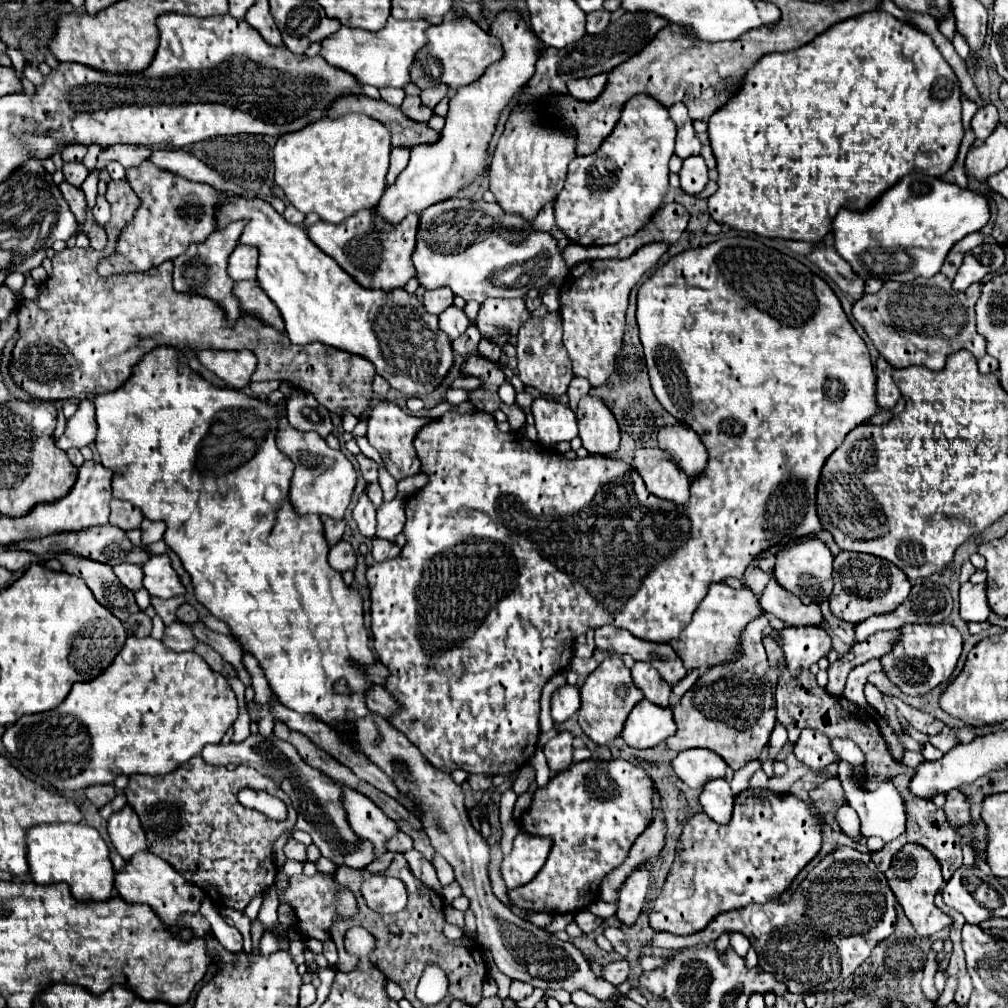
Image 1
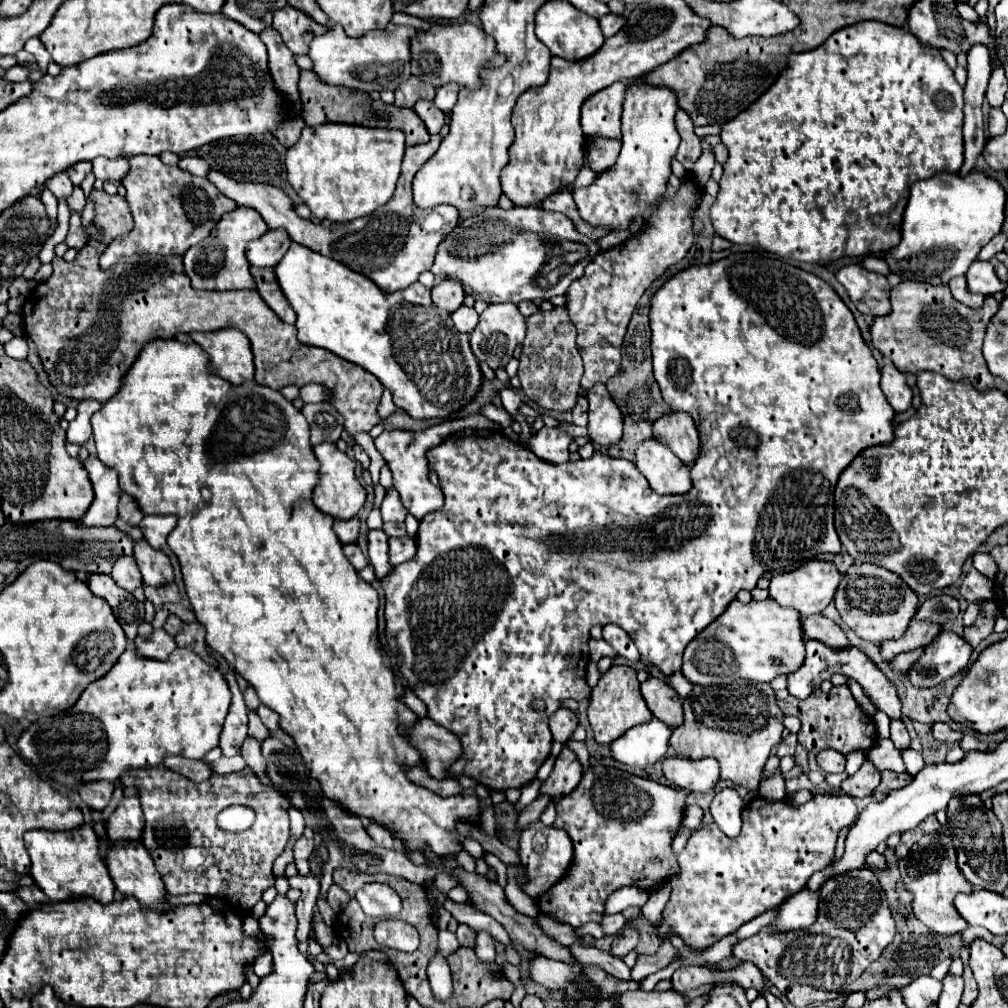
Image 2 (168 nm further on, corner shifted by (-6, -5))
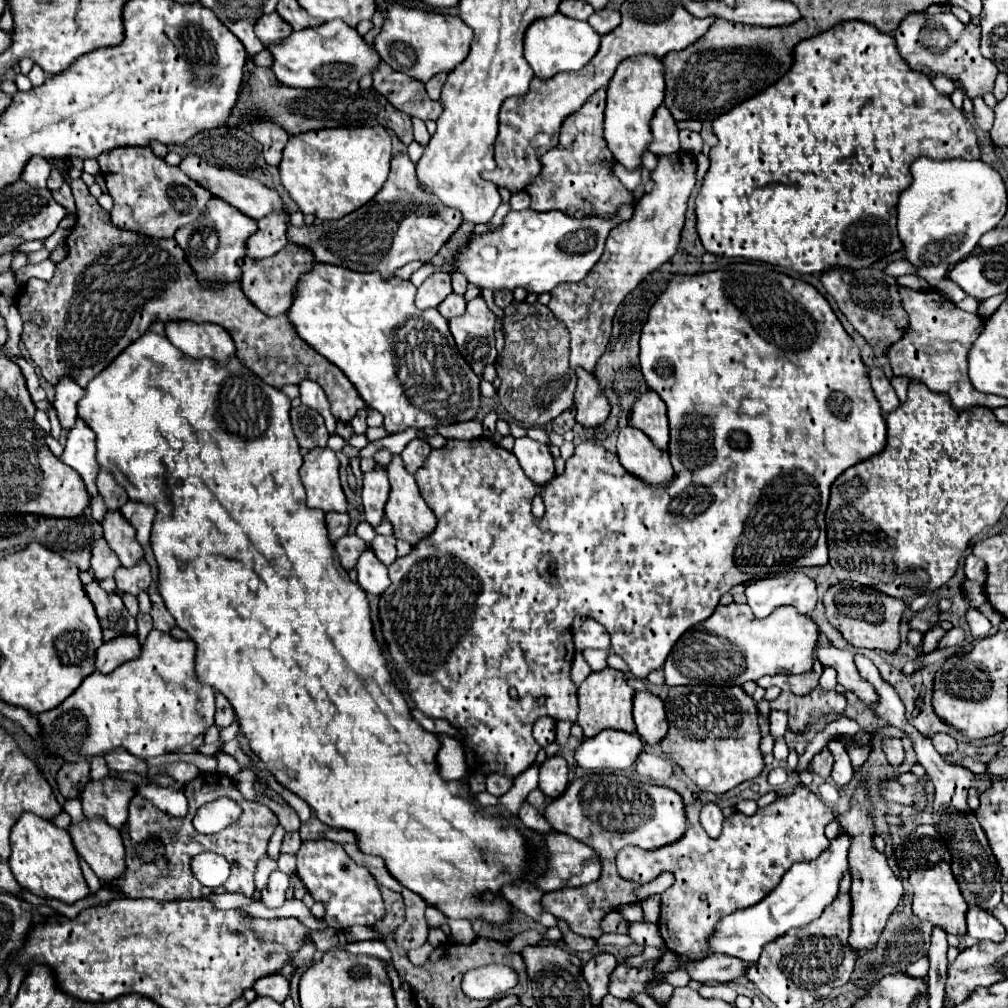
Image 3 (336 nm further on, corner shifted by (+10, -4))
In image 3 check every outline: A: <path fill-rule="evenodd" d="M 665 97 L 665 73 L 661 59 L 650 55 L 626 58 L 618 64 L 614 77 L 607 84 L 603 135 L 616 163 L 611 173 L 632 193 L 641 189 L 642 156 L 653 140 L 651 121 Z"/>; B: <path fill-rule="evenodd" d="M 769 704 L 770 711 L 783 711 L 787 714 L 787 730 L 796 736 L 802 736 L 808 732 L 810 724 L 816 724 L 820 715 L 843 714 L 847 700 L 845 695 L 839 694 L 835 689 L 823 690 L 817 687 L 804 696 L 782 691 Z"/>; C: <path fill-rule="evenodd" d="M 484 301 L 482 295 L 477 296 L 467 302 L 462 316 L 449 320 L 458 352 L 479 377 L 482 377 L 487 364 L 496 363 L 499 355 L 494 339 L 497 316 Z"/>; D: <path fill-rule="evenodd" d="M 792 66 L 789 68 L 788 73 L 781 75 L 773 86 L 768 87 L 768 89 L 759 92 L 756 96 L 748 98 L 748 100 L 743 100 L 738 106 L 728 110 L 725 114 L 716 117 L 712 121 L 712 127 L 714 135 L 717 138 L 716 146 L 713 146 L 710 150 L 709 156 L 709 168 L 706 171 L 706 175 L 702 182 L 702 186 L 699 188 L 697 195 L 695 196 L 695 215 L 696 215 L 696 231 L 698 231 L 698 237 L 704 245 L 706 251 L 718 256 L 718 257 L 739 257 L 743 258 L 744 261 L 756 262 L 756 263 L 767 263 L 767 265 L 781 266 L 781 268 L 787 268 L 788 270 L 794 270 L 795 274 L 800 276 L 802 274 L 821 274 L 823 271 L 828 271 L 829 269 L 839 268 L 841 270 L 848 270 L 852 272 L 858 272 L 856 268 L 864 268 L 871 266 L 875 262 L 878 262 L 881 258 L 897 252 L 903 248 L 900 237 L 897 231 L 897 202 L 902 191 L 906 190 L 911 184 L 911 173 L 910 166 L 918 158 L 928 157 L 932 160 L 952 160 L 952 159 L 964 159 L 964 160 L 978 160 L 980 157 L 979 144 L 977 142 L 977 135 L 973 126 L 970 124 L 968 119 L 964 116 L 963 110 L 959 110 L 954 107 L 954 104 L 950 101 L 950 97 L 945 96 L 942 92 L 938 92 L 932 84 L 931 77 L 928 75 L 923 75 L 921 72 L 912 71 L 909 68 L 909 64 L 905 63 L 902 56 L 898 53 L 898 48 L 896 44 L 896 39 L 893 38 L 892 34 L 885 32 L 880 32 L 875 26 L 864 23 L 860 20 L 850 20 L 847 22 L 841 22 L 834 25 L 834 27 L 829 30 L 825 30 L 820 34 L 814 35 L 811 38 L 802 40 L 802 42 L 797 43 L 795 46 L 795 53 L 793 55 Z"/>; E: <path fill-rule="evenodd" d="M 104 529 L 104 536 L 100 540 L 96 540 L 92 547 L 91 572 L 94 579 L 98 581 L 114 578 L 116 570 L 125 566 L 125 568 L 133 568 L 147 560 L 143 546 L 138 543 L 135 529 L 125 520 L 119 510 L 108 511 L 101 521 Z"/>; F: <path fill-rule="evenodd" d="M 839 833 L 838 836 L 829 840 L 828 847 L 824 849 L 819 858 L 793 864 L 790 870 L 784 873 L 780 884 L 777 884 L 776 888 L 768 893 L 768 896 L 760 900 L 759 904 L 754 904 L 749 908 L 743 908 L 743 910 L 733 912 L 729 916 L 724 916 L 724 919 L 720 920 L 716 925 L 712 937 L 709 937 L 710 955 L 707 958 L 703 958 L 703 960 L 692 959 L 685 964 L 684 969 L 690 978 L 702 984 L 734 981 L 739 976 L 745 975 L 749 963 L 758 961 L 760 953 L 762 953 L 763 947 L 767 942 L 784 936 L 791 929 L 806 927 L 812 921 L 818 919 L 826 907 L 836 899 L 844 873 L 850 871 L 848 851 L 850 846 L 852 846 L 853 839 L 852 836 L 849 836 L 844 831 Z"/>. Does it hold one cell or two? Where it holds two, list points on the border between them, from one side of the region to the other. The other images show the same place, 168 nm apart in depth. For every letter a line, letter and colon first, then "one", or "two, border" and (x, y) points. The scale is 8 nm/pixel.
A: two, border (616, 162), (618, 161), (628, 170), (640, 168)
B: one
C: one
D: one
E: two, border (102, 537), (112, 551), (121, 565)
F: two, border (710, 954), (728, 954), (748, 963)

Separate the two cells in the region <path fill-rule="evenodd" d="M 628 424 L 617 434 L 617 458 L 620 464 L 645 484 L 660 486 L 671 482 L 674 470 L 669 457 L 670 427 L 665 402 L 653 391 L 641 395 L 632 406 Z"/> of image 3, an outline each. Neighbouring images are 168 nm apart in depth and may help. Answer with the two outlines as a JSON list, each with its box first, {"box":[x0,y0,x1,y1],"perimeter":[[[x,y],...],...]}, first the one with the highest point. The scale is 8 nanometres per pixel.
[{"box":[628,391,670,451],"perimeter":[[[648,391],[634,402],[628,424],[644,432],[660,450],[669,451],[670,427],[667,407],[656,392]]]},{"box":[617,426,674,486],"perimeter":[[[626,426],[617,435],[617,458],[629,474],[652,486],[671,482],[674,470],[669,451],[654,446],[644,432],[632,426]]]}]

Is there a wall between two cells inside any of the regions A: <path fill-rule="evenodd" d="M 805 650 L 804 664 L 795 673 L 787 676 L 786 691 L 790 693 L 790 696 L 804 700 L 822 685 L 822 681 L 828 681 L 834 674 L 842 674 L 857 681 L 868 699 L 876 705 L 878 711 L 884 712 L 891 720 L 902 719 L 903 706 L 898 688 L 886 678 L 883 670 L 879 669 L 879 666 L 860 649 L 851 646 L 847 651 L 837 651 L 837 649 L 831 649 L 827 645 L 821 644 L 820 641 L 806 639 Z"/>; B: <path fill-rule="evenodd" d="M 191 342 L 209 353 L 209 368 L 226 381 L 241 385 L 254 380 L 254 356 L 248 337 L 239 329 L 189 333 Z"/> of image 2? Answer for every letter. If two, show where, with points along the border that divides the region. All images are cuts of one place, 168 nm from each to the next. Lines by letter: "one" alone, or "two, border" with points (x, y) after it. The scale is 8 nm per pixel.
A: one
B: one

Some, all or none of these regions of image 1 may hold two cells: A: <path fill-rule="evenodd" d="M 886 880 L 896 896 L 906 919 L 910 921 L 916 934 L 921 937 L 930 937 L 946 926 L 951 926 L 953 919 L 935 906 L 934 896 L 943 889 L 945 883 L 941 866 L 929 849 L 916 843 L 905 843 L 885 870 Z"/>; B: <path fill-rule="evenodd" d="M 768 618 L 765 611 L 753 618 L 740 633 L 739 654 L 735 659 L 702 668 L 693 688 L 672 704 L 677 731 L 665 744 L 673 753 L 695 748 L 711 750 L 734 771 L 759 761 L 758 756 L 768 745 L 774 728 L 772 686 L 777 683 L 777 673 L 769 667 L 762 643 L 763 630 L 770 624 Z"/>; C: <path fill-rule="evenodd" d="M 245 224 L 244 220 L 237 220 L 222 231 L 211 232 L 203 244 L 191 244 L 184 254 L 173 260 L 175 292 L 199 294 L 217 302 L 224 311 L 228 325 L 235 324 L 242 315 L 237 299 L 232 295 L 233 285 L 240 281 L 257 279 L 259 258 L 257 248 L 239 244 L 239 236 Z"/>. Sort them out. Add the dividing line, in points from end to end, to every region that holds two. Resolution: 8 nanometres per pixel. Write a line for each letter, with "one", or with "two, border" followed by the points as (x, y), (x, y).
A: one
B: one
C: two, border (238, 242), (227, 258), (225, 268), (226, 274), (235, 282)

